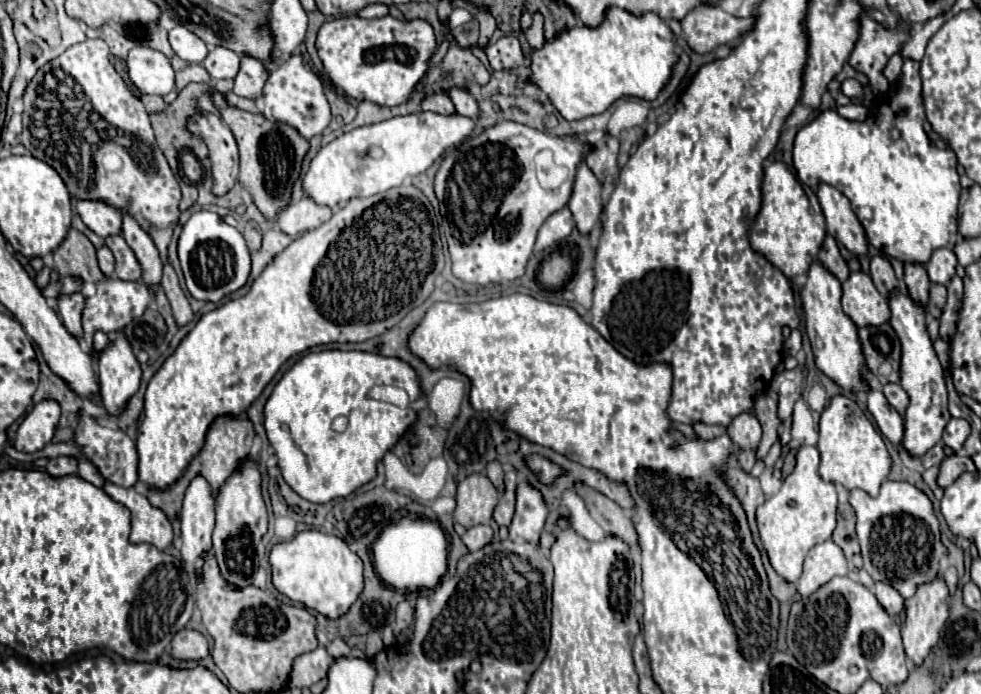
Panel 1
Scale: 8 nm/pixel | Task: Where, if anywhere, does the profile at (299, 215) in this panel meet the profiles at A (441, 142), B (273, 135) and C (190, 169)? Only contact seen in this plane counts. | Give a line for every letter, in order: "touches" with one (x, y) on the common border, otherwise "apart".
A: touches (316, 202)
B: touches (280, 211)
C: apart

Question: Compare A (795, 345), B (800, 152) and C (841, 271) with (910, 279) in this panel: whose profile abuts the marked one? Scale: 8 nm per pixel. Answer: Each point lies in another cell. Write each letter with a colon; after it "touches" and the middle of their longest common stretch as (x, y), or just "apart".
A: apart
B: touches (915, 262)
C: apart

